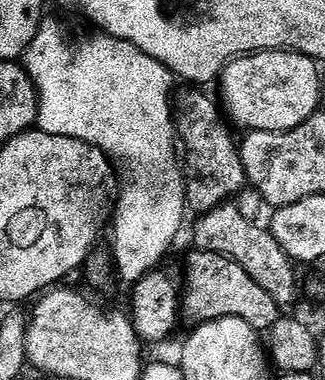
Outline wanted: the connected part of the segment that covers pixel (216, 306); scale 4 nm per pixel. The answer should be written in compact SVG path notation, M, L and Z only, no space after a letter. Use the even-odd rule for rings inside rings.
M192 249L187 258L187 286L181 290L181 314L191 324L221 320L222 317L240 317L258 332L270 332L281 317L281 308L241 264L213 252Z

